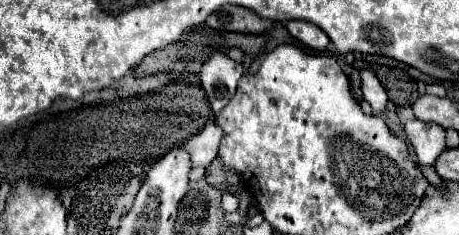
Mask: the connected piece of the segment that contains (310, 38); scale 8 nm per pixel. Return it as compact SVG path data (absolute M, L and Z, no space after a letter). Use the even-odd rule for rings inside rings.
M292 20L286 24L288 26L288 32L300 40L302 44L306 44L308 48L314 48L314 50L326 50L330 38L326 36L326 32L322 32L322 28L318 28L316 24L312 22L304 22L304 20Z

